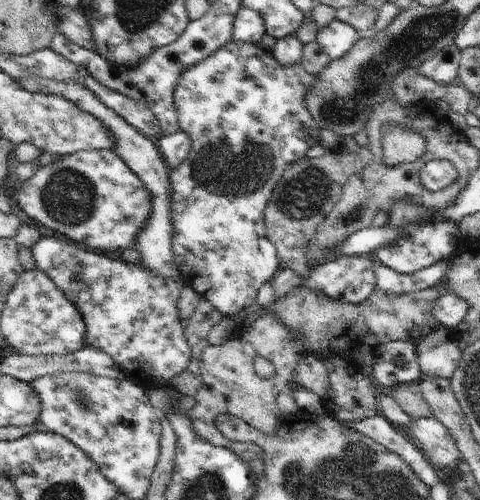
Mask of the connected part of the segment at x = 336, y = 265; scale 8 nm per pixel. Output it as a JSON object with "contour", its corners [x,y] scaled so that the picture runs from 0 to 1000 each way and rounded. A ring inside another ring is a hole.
{"contour":[[[735,510],[685,518],[646,542],[642,562],[675,590],[748,608],[781,580],[777,530],[777,514]]]}

